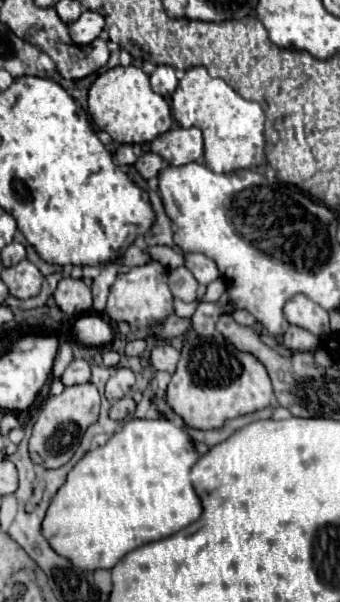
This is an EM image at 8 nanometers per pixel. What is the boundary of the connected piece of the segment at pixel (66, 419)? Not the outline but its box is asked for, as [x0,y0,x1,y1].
[28,383,100,469]

